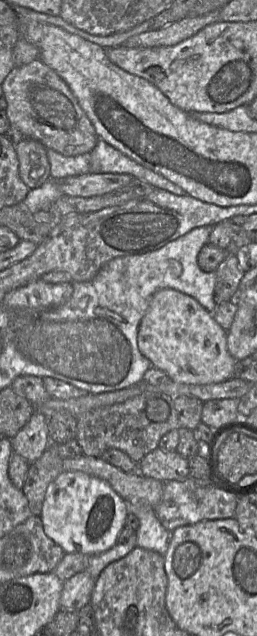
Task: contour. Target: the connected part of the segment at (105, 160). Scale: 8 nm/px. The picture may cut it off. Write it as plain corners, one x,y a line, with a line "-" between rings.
99,138
95,148
90,152
89,173
127,173
146,181
156,188
167,190
177,195
184,190
153,170
135,162
121,151

